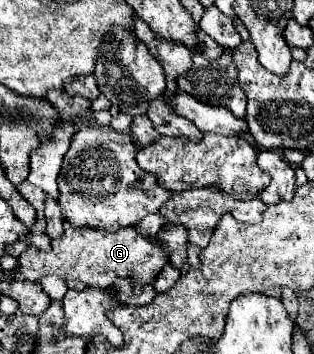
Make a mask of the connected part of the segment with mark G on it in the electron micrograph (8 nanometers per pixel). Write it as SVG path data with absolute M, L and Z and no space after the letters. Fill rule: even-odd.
M64 223L64 235L52 239L50 251L40 251L38 247L28 247L18 257L18 271L26 281L40 281L46 275L56 275L60 279L76 279L86 287L110 289L118 277L130 279L132 285L148 285L154 281L154 275L166 265L166 253L154 239L142 237L134 227L126 227L116 233L96 231L96 229L80 229Z

